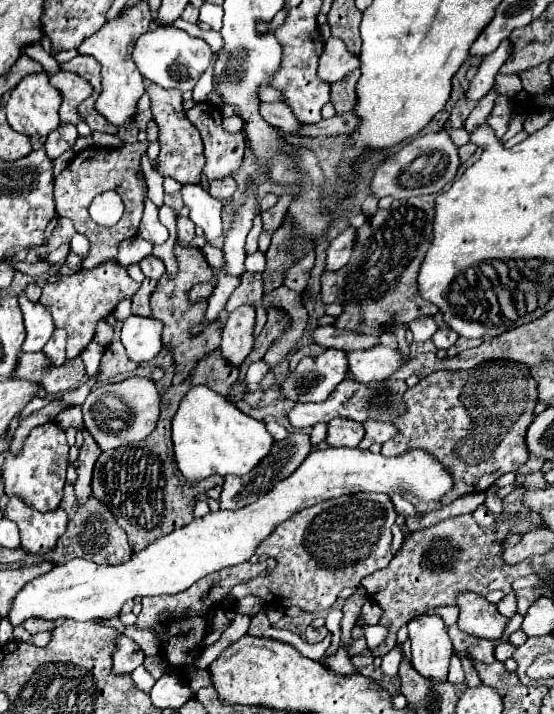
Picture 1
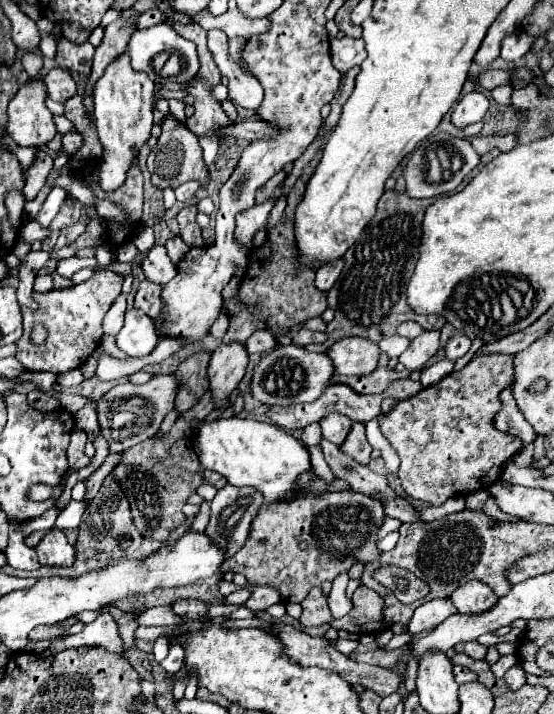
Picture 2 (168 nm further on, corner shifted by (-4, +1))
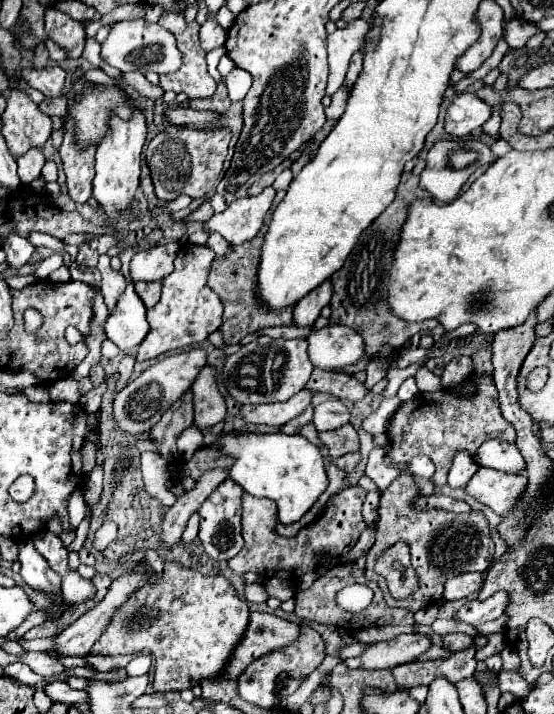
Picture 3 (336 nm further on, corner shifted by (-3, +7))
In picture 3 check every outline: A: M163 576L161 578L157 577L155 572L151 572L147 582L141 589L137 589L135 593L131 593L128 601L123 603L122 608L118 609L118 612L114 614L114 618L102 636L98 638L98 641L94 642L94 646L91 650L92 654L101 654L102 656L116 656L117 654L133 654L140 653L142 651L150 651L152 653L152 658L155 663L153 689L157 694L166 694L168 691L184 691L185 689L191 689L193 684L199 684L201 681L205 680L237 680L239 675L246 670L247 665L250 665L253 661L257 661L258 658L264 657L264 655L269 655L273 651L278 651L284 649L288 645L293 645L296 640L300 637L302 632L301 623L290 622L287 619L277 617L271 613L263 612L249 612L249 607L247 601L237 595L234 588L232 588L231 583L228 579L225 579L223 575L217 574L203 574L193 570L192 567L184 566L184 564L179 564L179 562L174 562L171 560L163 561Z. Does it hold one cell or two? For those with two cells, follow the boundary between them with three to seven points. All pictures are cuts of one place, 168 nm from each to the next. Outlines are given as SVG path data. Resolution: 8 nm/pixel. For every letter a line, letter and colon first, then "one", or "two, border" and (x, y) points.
A: two, border (249, 612), (245, 632), (230, 657), (229, 663), (222, 674), (223, 678)

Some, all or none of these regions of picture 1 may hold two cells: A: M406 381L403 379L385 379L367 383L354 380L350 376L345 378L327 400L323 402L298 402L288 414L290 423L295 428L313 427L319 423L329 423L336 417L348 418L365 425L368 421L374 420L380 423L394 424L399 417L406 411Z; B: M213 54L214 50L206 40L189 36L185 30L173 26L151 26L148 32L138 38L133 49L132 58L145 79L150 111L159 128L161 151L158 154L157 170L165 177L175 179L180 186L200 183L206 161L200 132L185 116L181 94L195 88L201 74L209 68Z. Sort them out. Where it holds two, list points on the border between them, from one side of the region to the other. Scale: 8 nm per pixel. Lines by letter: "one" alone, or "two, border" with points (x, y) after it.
A: one
B: two, border (145, 80), (153, 81), (162, 87), (178, 89), (182, 92)

